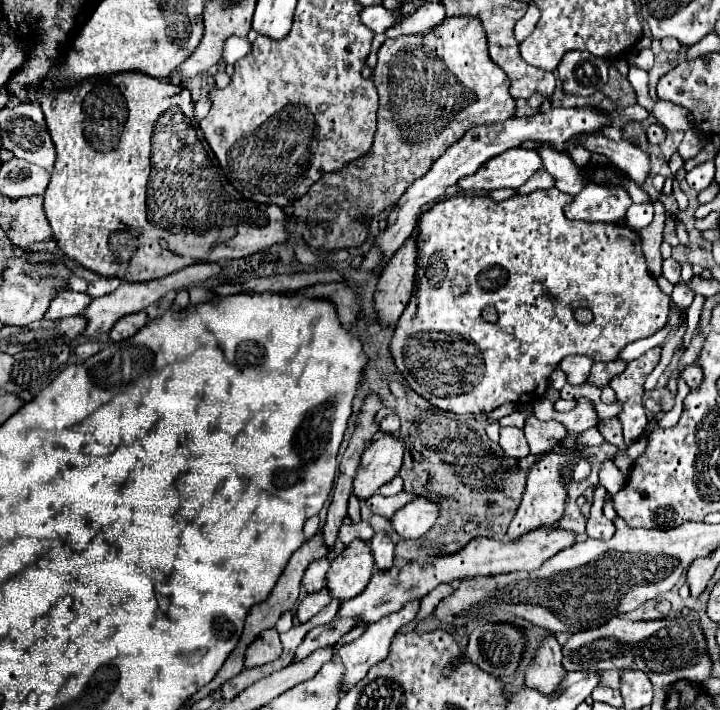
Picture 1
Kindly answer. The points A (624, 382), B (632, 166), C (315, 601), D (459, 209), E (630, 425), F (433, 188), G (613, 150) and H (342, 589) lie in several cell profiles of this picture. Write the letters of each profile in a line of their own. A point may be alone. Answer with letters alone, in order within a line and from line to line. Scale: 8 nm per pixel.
A E
B G
C
D
F
H

